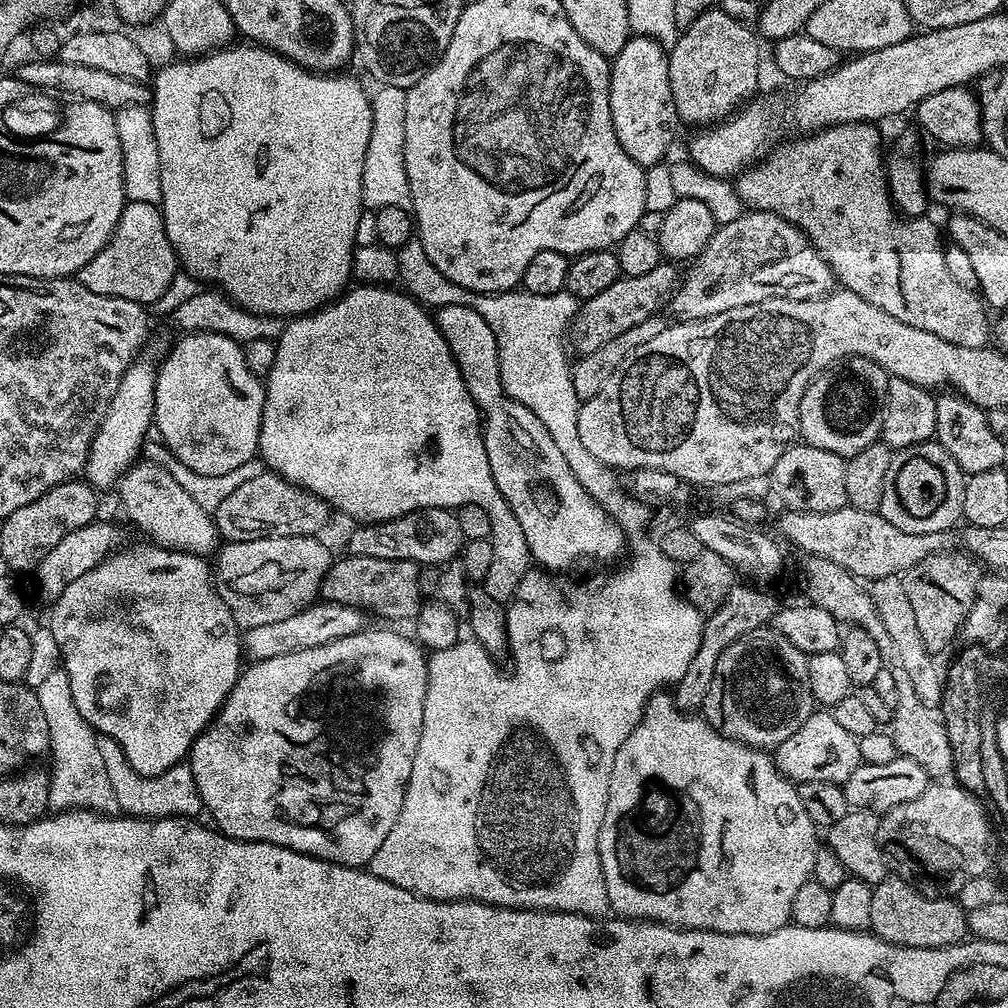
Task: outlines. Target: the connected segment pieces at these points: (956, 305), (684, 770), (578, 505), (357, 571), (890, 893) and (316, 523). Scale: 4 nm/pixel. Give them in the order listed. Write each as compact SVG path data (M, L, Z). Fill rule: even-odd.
M872 122L867 124L836 124L832 128L822 128L818 132L801 135L799 137L801 140L792 140L789 144L777 143L767 155L757 159L755 163L735 177L736 194L749 209L758 212L773 212L782 218L786 218L786 222L790 222L794 227L799 228L804 233L804 237L815 246L818 255L830 266L840 288L849 288L854 294L858 294L858 298L866 298L866 302L870 302L870 306L878 306L878 310L886 310L886 314L890 314L890 318L898 318L898 322L906 322L906 326L918 326L918 330L938 334L938 338L946 338L946 342L951 344L983 348L990 340L990 320L988 324L987 316L989 313L976 292L962 290L962 286L958 286L958 282L954 282L954 278L950 278L944 257L945 245L940 244L939 230L924 216L905 218L893 208L892 197L888 194L886 160L885 157L880 157L880 132L876 128L879 127Z
M667 691L652 695L644 706L641 720L629 737L614 749L608 770L608 801L598 830L598 854L602 862L602 878L606 882L608 907L625 920L652 920L669 928L689 928L721 932L727 936L761 936L785 927L792 919L794 894L811 877L818 841L818 829L806 814L797 785L776 769L775 759L767 751L751 748L737 740L726 738L712 729L700 714L689 714L676 704Z
M457 304L435 309L434 319L460 367L466 390L480 407L490 474L494 474L502 498L506 498L526 534L529 557L553 574L568 574L571 568L583 564L604 564L614 559L624 548L624 529L574 478L574 470L550 438L550 430L538 422L538 414L504 395L498 342L490 322L478 310Z
M353 556L333 559L320 587L320 596L329 604L345 604L362 608L384 620L411 621L422 603L420 597L421 569L409 560Z
M895 875L885 876L884 881L872 889L870 928L875 935L903 948L941 948L965 939L968 932L966 913L955 899L925 894L915 883L907 884Z
M265 470L250 482L243 482L242 486L227 495L214 511L214 521L217 533L228 542L246 542L254 538L267 536L315 536L321 535L320 531L328 524L330 509L328 503L318 498L312 492L291 484L286 478L277 476L271 470Z

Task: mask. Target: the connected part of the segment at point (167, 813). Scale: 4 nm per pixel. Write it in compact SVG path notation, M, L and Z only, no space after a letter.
M104 738L99 741L102 759L109 774L111 789L117 799L119 811L126 816L138 816L145 820L166 820L169 818L196 818L202 812L204 803L196 789L194 776L186 762L174 765L157 776L139 776L128 765L122 750L112 740Z

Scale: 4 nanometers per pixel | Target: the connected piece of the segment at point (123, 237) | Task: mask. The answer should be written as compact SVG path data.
M128 202L125 203L116 228L106 242L106 246L98 254L94 254L94 258L90 258L90 262L86 262L86 266L82 266L78 279L82 286L86 286L86 290L94 290L94 294L126 298L145 306L151 306L155 300L160 300L167 294L176 272L178 273L176 251L172 249L170 240L166 238L164 219L159 207L146 202Z

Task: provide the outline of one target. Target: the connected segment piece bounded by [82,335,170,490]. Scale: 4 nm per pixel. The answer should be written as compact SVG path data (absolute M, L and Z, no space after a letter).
M153 335L147 341L143 349L143 358L133 360L132 365L122 374L122 380L118 382L118 390L115 391L114 398L111 399L110 406L104 415L95 434L94 442L91 443L91 450L82 468L85 481L93 489L110 489L122 477L124 471L137 461L137 456L146 432L154 422L156 406L156 373L157 365L151 364L148 360L159 361L169 352L169 341L164 341L162 337Z

